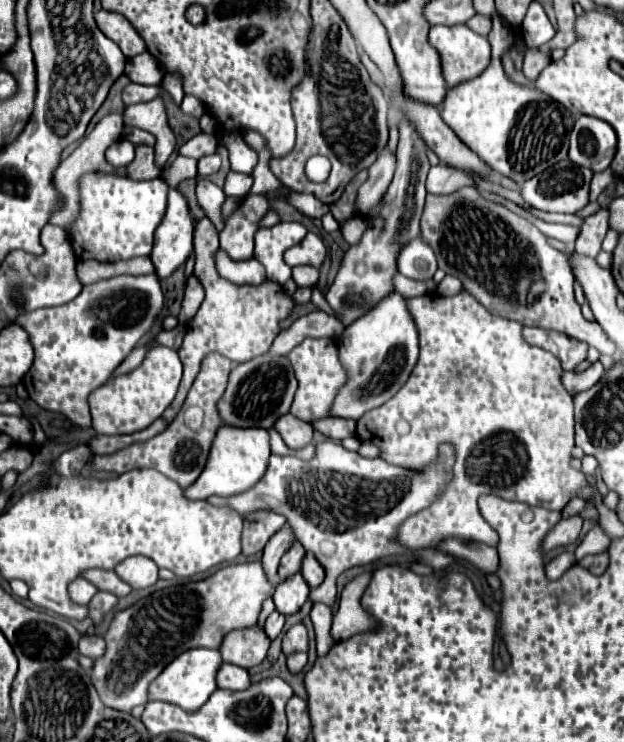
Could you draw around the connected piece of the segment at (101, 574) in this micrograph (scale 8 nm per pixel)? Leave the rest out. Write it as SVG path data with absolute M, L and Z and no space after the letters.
M87 569L81 573L83 579L87 579L89 583L93 583L99 591L109 591L117 597L125 597L131 593L131 587L121 581L115 571L105 571L105 569Z

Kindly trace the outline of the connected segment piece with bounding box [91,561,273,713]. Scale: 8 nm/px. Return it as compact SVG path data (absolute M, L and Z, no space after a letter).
M251 561L251 563L227 565L219 569L217 573L213 573L211 577L197 583L185 583L185 585L163 589L163 591L155 591L153 595L135 601L131 607L117 611L107 633L103 635L107 643L107 651L103 657L95 659L93 671L91 671L91 683L97 689L103 705L109 709L113 707L115 711L125 711L125 713L129 713L137 705L145 705L149 683L169 665L169 661L173 661L177 655L193 647L217 649L223 641L223 635L227 635L229 631L253 627L257 623L261 603L271 593L273 593L273 587L265 579L265 571L261 563Z

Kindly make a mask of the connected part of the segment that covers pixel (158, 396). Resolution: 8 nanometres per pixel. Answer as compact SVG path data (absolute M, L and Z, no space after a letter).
M157 343L151 345L145 353L143 363L137 369L133 369L127 375L109 379L109 383L99 387L89 397L93 429L105 435L123 435L149 427L171 405L179 381L181 381L181 361L177 351Z

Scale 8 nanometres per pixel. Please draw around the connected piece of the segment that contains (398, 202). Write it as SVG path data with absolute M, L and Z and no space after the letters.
M405 117L399 121L399 147L397 147L397 171L393 183L387 189L383 209L367 221L367 231L357 245L351 245L343 257L341 269L329 287L325 299L329 307L339 315L339 321L347 327L367 311L371 311L379 301L395 291L393 277L397 275L397 255L401 249L413 241L421 229L419 219L425 203L425 177L429 171L427 145L415 131L411 121Z

